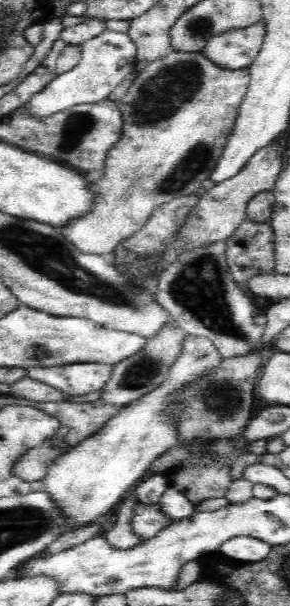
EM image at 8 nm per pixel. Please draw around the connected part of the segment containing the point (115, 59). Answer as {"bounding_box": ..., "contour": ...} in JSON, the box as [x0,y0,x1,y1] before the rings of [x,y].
{"bounding_box":[22,30,137,116],"contour":[[[105,30],[97,37],[85,41],[82,45],[80,63],[67,74],[57,75],[43,92],[33,95],[22,108],[28,109],[33,116],[48,116],[83,103],[97,103],[109,99],[109,95],[121,85],[121,81],[136,67],[137,46],[128,32]]]}

